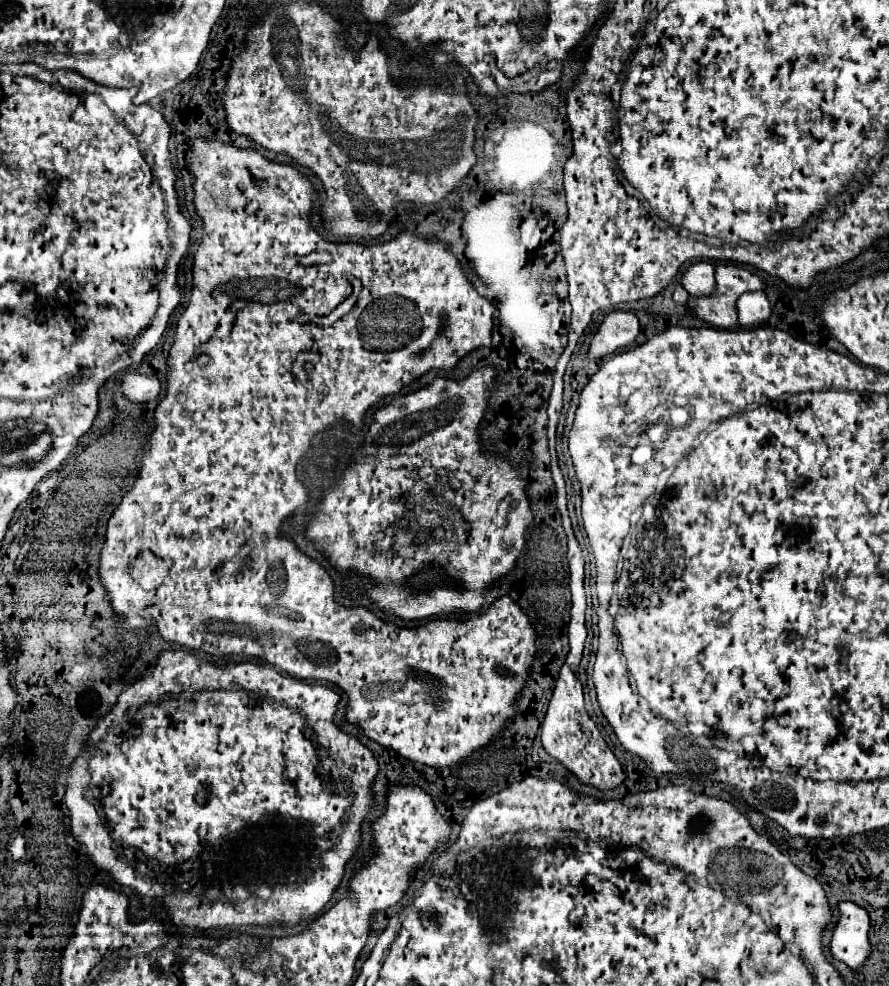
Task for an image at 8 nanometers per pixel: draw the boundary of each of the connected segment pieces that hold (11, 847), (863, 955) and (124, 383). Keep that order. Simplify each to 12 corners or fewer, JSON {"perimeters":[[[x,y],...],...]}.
{"perimeters":[[[21,835],[7,845],[11,859],[25,855],[25,839]],[[841,901],[831,955],[859,969],[871,951],[869,915]],[[127,373],[123,397],[133,403],[157,399],[161,383],[155,375]]]}

